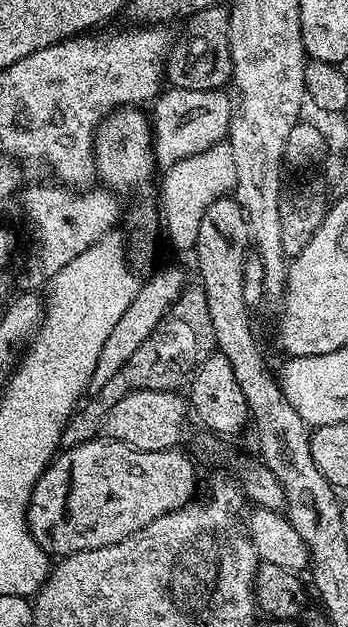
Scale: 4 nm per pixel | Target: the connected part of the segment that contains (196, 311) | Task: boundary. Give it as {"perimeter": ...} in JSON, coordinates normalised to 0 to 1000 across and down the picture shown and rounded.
{"perimeter":[[[546,453],[511,472],[494,490],[477,496],[471,507],[408,544],[385,568],[339,587],[276,628],[261,630],[227,651],[207,656],[201,670],[172,697],[175,713],[221,711],[261,705],[290,691],[290,679],[305,660],[339,638],[399,622],[503,622],[537,617],[563,590],[621,558],[615,515],[603,510],[603,485],[592,482],[592,466],[572,453]]]}

